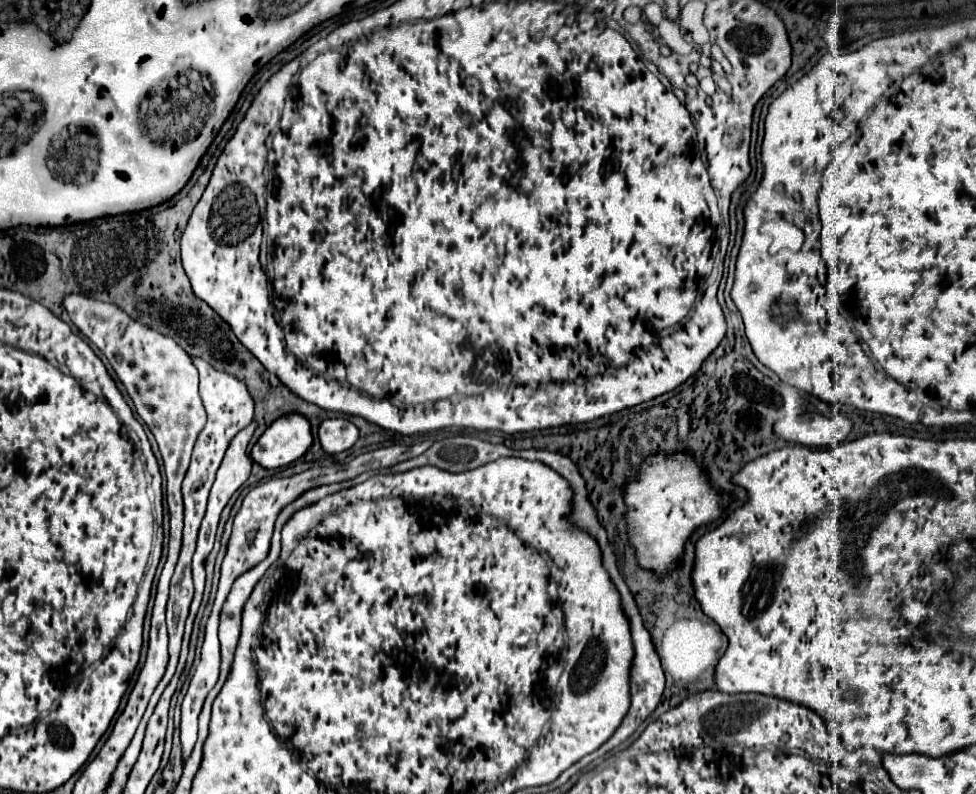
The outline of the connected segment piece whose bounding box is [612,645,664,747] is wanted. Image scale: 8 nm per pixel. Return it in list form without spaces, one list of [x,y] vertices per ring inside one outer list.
[[[634,645],[634,649],[636,649],[636,657],[634,657],[632,685],[630,685],[632,705],[618,731],[612,735],[616,737],[616,747],[622,741],[626,741],[642,725],[642,721],[656,709],[664,691],[664,671],[656,647]]]

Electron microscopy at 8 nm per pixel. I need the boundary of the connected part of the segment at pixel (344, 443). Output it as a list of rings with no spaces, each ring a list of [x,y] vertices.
[[[326,419],[318,429],[318,439],[322,443],[322,449],[334,455],[348,451],[360,439],[360,431],[348,419]]]

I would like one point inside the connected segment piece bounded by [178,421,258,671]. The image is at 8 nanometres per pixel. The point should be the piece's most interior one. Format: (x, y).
(235, 469)

